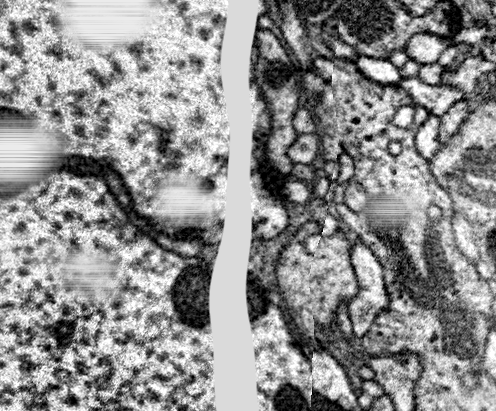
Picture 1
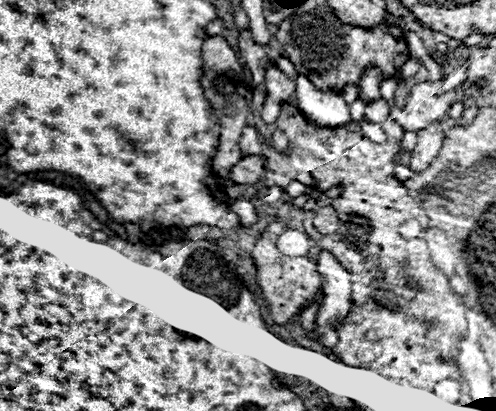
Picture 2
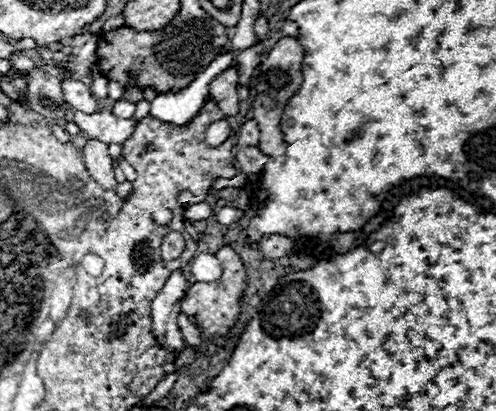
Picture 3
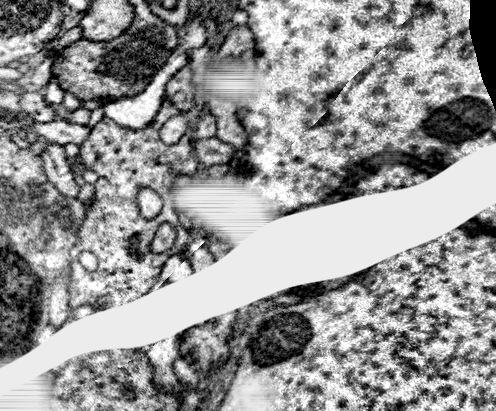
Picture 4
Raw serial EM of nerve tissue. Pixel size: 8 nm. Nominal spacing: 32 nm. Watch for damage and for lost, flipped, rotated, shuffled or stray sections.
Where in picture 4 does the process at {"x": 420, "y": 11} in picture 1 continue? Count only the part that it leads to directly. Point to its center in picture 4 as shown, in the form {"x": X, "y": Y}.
{"x": 107, "y": 16}

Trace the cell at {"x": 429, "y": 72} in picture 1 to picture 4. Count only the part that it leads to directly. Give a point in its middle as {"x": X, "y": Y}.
{"x": 79, "y": 116}

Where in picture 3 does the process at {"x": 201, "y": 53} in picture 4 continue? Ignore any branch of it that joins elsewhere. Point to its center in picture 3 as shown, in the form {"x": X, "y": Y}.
{"x": 245, "y": 62}

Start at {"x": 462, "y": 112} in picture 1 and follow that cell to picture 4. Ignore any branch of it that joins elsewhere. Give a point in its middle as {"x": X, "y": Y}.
{"x": 56, "y": 169}

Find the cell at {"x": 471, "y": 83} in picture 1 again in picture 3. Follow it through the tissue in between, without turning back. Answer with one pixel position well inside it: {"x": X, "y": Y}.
{"x": 76, "y": 94}

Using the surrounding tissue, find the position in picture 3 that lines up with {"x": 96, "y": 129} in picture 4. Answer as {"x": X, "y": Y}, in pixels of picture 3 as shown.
{"x": 139, "y": 128}

